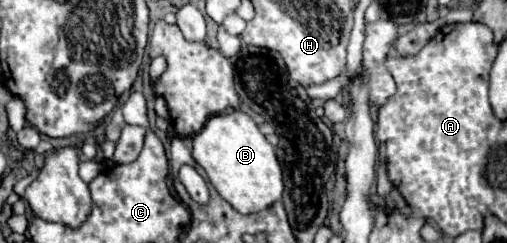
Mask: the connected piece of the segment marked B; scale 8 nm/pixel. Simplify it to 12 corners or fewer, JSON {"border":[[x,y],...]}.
{"border":[[242,111],[214,115],[192,157],[242,215],[282,199],[276,151]]}

